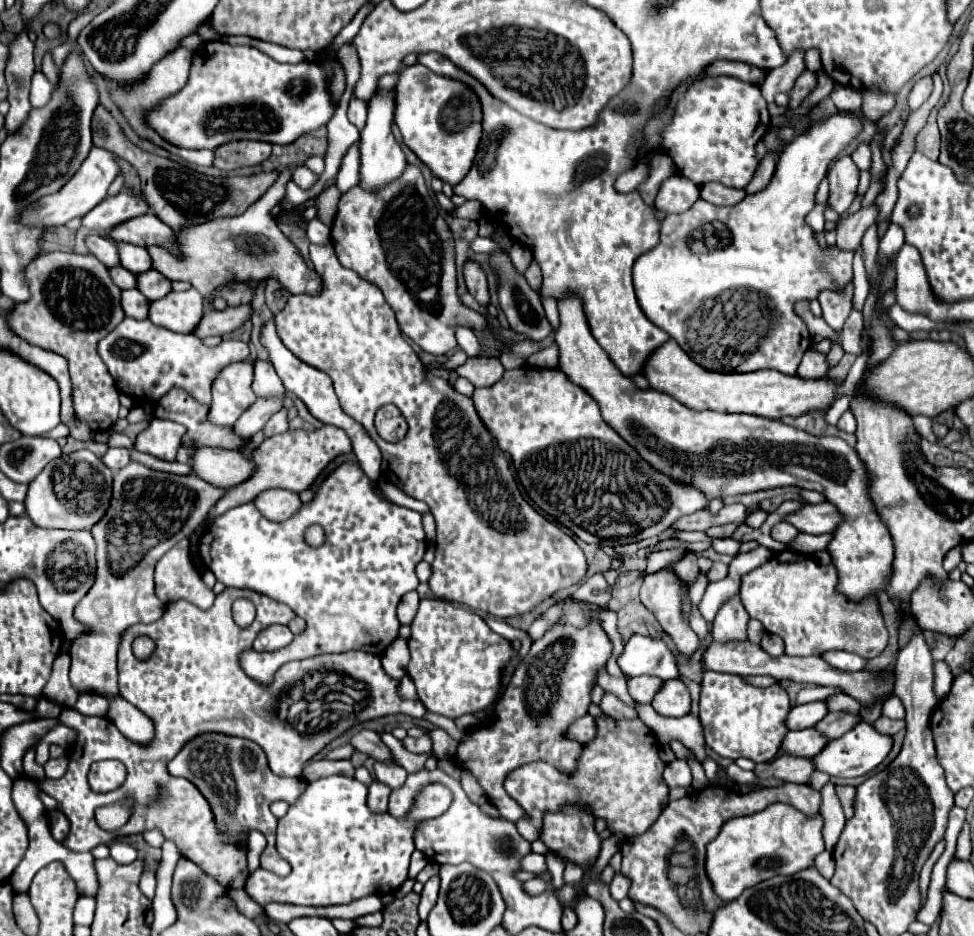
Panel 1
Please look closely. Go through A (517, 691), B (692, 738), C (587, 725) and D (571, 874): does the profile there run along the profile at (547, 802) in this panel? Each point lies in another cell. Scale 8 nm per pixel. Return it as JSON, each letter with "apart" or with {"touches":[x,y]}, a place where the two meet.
{"A":{"touches":[535,761]},"B":{"touches":[650,728]},"C":{"touches":[595,735]},"D":"apart"}

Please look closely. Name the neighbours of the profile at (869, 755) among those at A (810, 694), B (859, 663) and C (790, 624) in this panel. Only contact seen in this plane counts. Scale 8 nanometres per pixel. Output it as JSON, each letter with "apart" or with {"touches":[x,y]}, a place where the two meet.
{"A":"apart","B":"apart","C":"apart"}

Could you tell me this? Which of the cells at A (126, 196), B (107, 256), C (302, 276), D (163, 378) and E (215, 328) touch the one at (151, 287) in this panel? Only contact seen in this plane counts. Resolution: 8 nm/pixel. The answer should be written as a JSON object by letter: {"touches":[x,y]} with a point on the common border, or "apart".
{"A":"apart","B":"apart","C":{"touches":[161,274]},"D":"apart","E":"apart"}

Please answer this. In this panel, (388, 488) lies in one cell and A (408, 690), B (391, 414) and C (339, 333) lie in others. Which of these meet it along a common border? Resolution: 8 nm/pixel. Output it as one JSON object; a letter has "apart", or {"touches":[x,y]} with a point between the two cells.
{"A":"apart","B":"apart","C":{"touches":[407,494]}}

